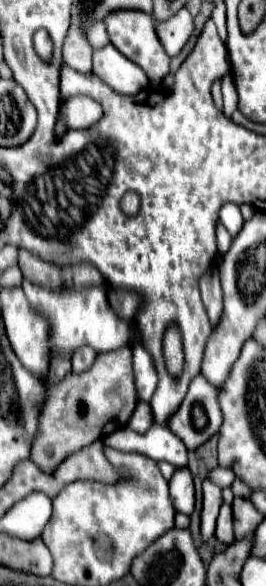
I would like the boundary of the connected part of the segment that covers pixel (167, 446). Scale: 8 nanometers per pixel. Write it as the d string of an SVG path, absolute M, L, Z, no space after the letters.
M153 424L145 434L135 434L129 428L121 428L109 434L109 438L105 438L103 442L105 446L117 448L117 450L137 450L139 454L145 454L155 462L165 460L173 466L187 464L185 444L167 426Z

